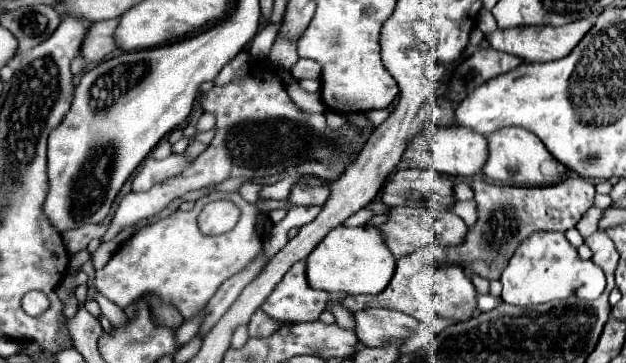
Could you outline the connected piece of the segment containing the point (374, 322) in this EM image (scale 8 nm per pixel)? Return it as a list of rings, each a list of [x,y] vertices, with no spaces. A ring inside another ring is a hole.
[[[363,309],[353,313],[353,317],[357,337],[367,347],[383,345],[389,339],[405,339],[419,327],[419,321],[413,317],[387,309]]]

